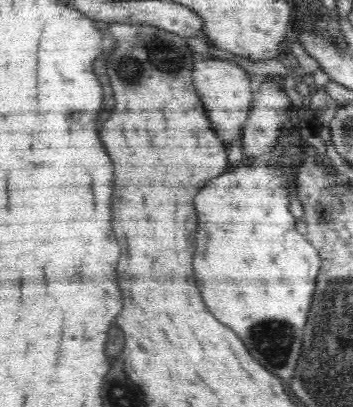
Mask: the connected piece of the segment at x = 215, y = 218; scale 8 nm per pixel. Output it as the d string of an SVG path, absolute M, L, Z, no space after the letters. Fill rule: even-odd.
M239 166L235 172L225 172L211 180L195 196L195 208L199 218L197 252L193 258L195 280L201 296L211 308L211 314L233 328L247 344L247 350L263 368L271 368L281 380L289 380L295 372L295 364L301 356L303 330L313 300L313 278L316 280L322 260L317 250L295 232L295 218L289 214L291 190L285 188L287 176L281 166Z

